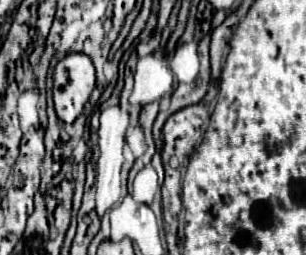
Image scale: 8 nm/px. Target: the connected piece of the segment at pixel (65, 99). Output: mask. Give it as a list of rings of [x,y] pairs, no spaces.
[[[69,53],[53,71],[53,103],[57,117],[73,123],[95,89],[95,67],[89,55]]]

